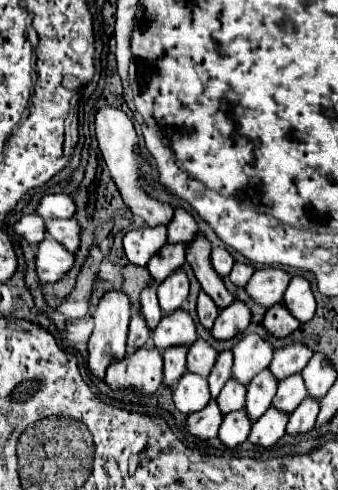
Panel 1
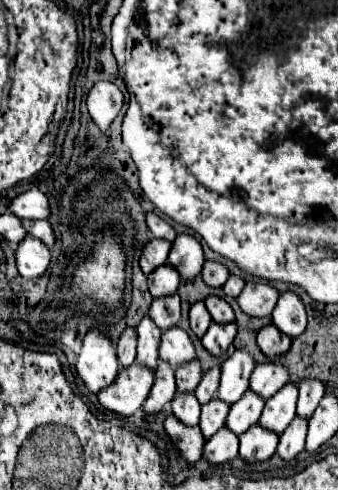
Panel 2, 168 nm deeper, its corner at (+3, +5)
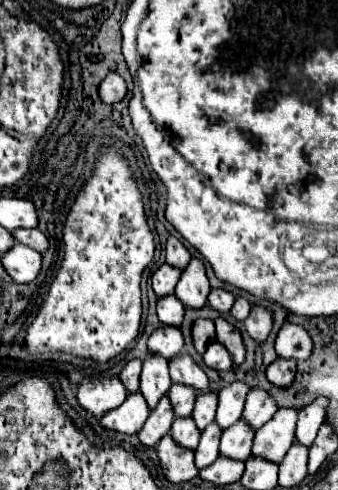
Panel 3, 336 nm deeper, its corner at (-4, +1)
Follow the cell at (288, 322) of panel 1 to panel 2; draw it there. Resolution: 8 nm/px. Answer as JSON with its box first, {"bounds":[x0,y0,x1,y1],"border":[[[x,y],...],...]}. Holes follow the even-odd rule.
{"bounds":[257,324,291,358],"border":[[[267,324],[263,328],[259,328],[257,332],[257,344],[261,348],[261,352],[269,358],[281,354],[281,352],[287,352],[289,346],[291,346],[291,338],[283,332],[277,330],[277,326],[273,324]]]}

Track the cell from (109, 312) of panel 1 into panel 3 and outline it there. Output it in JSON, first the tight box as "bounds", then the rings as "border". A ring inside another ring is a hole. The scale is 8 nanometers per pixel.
{"bounds":[76,378,126,420],"border":[[[84,378],[76,392],[78,404],[100,420],[106,412],[120,406],[126,400],[126,390],[118,378]]]}

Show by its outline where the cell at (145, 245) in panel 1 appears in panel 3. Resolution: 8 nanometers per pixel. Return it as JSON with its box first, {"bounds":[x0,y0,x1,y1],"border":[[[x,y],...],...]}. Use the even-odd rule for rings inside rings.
{"bounds":[152,264,180,298],"border":[[[162,264],[154,276],[152,276],[152,290],[158,298],[164,298],[164,296],[172,296],[174,294],[174,288],[180,280],[180,270],[176,270],[174,266],[168,266],[168,264]]]}

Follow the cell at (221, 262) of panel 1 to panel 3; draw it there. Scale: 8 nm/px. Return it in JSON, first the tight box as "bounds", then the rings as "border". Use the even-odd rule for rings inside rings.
{"bounds":[208,288,234,314],"border":[[[216,288],[216,290],[212,290],[210,296],[208,296],[208,304],[210,304],[210,308],[218,310],[220,314],[226,314],[226,312],[230,312],[230,308],[232,308],[232,304],[234,304],[234,296],[232,296],[230,292],[226,292],[226,290]]]}

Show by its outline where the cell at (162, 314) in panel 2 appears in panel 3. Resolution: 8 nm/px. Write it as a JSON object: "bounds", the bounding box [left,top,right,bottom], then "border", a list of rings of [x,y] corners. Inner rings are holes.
{"bounds":[148,326,184,362],"border":[[[160,326],[148,340],[148,352],[166,358],[168,362],[178,358],[184,346],[184,338],[180,330],[172,330],[172,326]]]}

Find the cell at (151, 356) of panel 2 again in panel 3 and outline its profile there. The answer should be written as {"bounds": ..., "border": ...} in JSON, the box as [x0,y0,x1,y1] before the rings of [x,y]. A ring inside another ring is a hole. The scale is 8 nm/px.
{"bounds":[140,358,172,410],"border":[[[146,358],[140,374],[140,394],[150,410],[156,408],[160,398],[168,394],[172,380],[168,378],[168,362],[164,358]]]}

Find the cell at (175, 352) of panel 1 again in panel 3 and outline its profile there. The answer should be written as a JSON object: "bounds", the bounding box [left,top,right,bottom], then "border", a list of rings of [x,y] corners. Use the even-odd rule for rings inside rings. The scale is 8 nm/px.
{"bounds":[138,396,174,448],"border":[[[168,396],[162,398],[162,402],[156,406],[154,412],[150,412],[146,424],[142,426],[142,430],[138,432],[138,440],[142,446],[146,448],[156,448],[158,442],[162,440],[162,436],[168,434],[170,426],[172,426],[174,414],[172,414],[172,406],[168,402]]]}

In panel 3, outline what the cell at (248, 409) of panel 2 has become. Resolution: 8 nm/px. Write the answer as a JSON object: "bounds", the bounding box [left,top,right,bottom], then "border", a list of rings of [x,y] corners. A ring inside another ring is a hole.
{"bounds":[220,422,254,462],"border":[[[236,422],[236,426],[230,426],[228,430],[222,432],[220,456],[246,462],[250,458],[252,438],[254,438],[254,430],[248,430],[248,426],[244,426],[244,422]]]}

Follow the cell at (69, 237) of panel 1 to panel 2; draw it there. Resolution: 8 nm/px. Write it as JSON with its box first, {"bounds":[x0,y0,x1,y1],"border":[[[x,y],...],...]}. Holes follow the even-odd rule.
{"bounds":[23,220,55,248],"border":[[[23,220],[23,226],[27,228],[27,232],[35,238],[39,238],[45,246],[53,248],[55,244],[55,232],[49,224],[49,220]]]}

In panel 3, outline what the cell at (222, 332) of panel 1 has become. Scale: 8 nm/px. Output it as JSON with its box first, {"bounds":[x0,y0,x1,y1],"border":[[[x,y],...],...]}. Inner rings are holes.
{"bounds":[204,342,232,372],"border":[[[214,342],[212,346],[208,346],[208,350],[204,354],[204,364],[212,370],[224,372],[224,370],[232,368],[232,358],[228,358],[228,352],[218,342]]]}

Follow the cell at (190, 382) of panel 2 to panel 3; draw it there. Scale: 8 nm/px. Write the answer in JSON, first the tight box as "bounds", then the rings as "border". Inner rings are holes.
{"bounds":[168,384,196,418],"border":[[[172,384],[168,398],[170,398],[170,404],[172,404],[176,418],[186,418],[192,414],[192,406],[194,406],[194,398],[196,398],[194,390],[188,390],[186,386]]]}

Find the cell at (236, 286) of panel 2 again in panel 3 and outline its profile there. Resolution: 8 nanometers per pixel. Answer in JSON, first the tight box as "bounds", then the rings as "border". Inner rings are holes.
{"bounds":[232,298,250,320],"border":[[[236,298],[234,306],[232,306],[232,316],[234,316],[236,320],[246,320],[248,314],[250,314],[250,304],[248,304],[248,300],[246,300],[246,298]]]}

